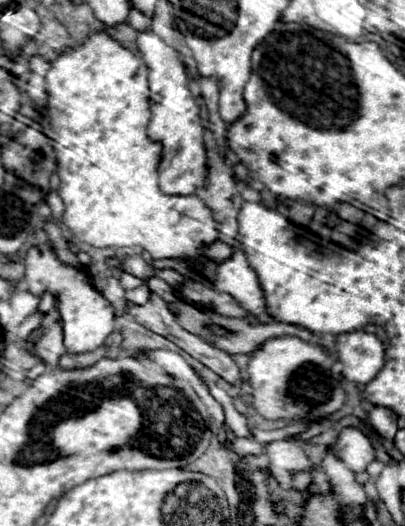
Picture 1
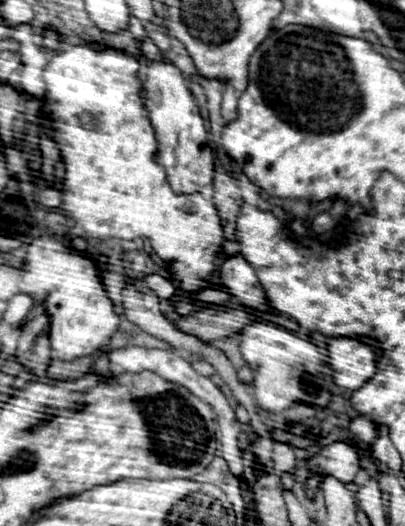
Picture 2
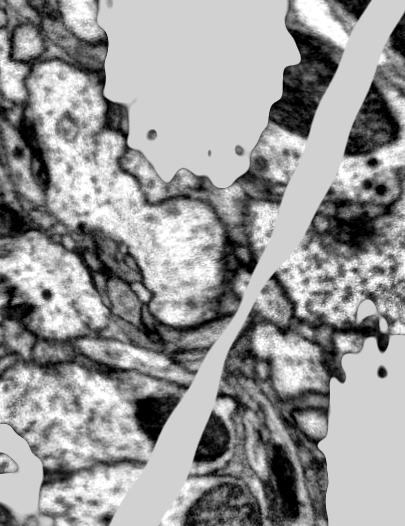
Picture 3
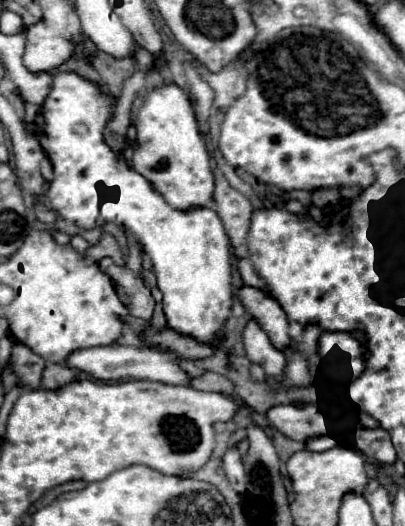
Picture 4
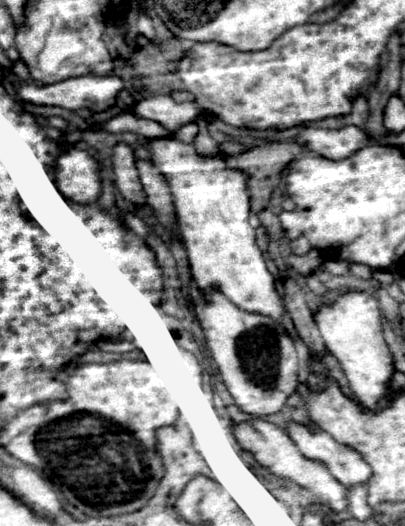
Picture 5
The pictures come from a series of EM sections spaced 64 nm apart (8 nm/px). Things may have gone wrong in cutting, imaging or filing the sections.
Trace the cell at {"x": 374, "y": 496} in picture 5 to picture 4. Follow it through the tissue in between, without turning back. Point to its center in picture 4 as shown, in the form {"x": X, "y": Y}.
{"x": 50, "y": 42}

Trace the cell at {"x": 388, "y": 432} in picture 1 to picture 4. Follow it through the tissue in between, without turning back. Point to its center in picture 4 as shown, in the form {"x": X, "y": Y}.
{"x": 300, "y": 423}

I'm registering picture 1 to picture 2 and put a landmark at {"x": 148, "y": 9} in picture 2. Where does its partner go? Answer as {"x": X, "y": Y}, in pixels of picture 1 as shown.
{"x": 153, "y": 11}

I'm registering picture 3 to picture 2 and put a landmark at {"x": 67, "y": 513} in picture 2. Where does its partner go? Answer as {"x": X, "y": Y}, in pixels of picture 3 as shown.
{"x": 47, "y": 492}

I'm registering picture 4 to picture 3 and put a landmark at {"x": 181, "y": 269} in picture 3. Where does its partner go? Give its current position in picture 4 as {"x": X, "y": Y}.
{"x": 194, "y": 269}

